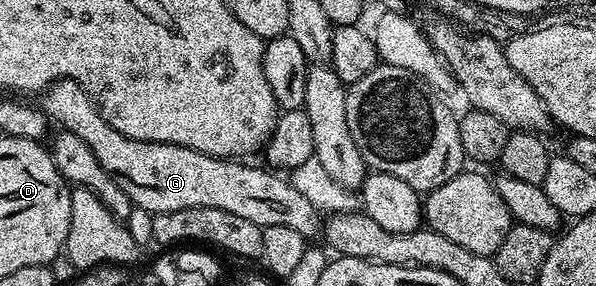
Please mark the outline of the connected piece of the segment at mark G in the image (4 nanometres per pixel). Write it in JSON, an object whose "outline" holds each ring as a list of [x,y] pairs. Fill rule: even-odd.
{"outline":[[[57,78],[52,85],[41,91],[40,109],[46,113],[55,127],[72,132],[84,140],[84,144],[92,150],[92,156],[100,160],[102,167],[110,173],[110,177],[124,188],[131,203],[137,209],[145,210],[147,215],[153,216],[164,212],[180,212],[184,208],[220,208],[220,212],[232,212],[232,216],[241,216],[244,220],[252,220],[257,226],[271,226],[284,224],[288,228],[296,228],[308,240],[313,239],[320,230],[320,211],[310,203],[307,197],[293,188],[292,184],[281,173],[273,169],[261,170],[258,166],[245,166],[245,161],[231,160],[229,158],[213,158],[210,154],[201,154],[192,148],[178,146],[174,142],[149,142],[136,140],[116,132],[108,120],[98,111],[98,107],[84,92],[80,84],[71,78]]]}

